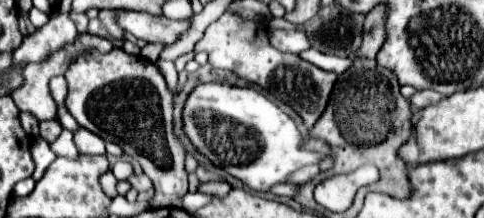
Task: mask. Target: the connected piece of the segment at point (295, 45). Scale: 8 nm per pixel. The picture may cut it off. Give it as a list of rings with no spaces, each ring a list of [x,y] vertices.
[[[269,29],[271,33],[271,45],[283,53],[303,53],[311,49],[311,41],[307,39],[305,31],[279,31],[279,29]]]

